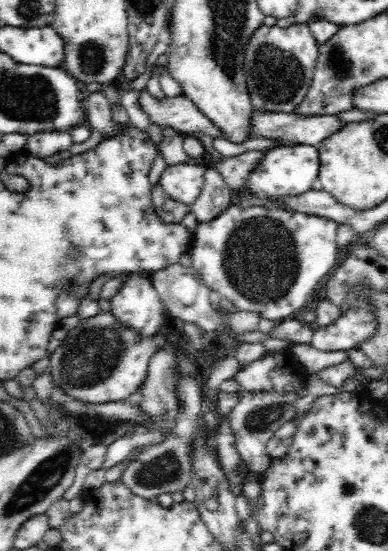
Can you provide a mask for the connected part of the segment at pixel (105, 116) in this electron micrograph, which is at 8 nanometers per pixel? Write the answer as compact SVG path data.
M91 92L87 94L88 114L87 125L95 129L95 132L103 136L103 140L111 140L125 134L130 127L127 123L119 123L113 119L111 107L107 102L107 97L101 92Z

